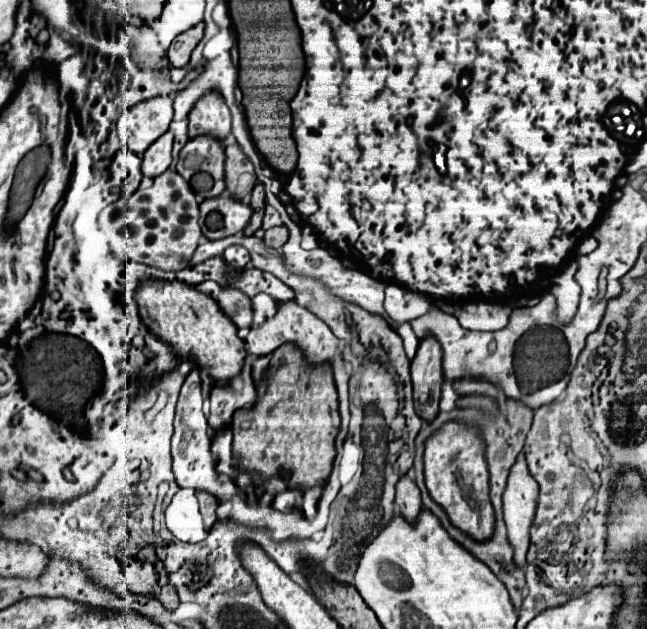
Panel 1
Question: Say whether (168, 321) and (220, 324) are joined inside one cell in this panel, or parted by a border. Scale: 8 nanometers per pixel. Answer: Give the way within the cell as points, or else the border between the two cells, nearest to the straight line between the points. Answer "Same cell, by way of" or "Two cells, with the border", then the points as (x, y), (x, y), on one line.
Same cell, by way of (184, 321)

